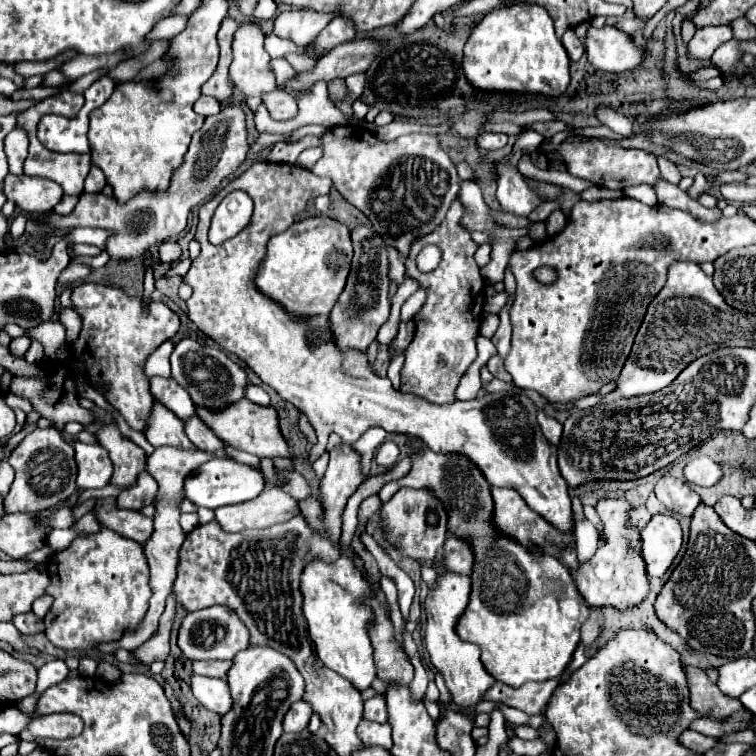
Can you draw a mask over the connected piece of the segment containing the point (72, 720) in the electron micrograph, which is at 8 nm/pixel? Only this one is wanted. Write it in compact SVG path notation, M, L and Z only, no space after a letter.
M49 714L36 718L36 725L29 725L20 740L36 743L41 738L73 738L83 730L83 720L73 714Z

